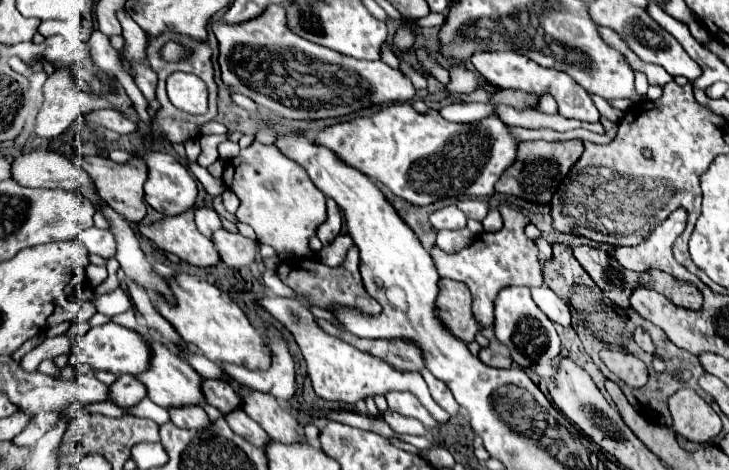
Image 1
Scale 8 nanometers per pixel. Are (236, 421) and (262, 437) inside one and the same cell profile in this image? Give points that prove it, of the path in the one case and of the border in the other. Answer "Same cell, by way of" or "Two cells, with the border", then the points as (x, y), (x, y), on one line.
Same cell, by way of (240, 418)

